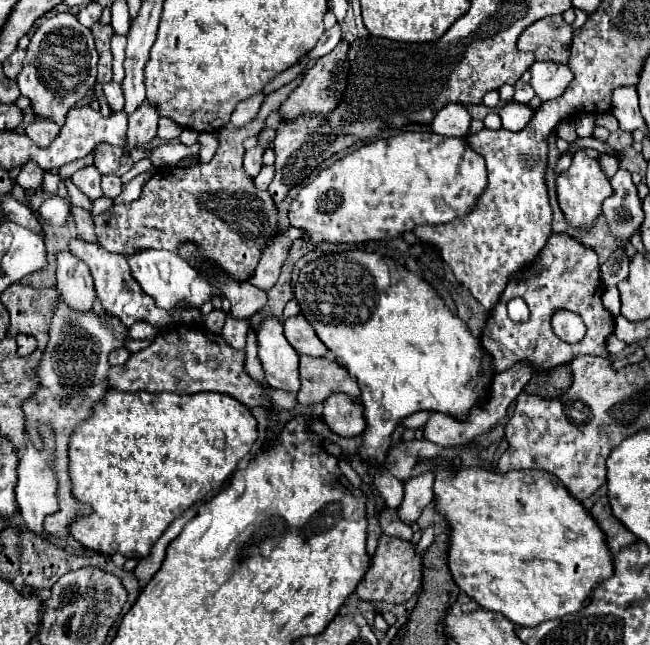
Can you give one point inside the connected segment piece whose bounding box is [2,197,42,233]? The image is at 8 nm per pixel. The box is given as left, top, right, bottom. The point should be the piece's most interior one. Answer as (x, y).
(20, 214)

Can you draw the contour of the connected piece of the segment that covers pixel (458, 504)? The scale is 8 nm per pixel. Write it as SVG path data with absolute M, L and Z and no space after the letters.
M434 469L436 471L436 501L438 501L438 511L446 517L446 521L452 527L450 533L450 571L454 575L454 581L458 583L458 587L470 595L480 607L488 609L488 611L496 611L506 615L512 623L520 625L520 627L536 627L548 619L558 619L570 613L580 611L582 607L586 607L592 597L592 591L606 579L610 579L610 575L614 575L614 559L612 553L606 545L606 535L602 533L602 529L598 529L596 519L590 515L590 511L584 509L584 505L570 497L566 487L562 487L562 481L558 481L558 477L540 471L540 469L530 469L530 471L508 471L504 475L500 473L492 473L486 469L462 469L462 471L448 471L448 469Z

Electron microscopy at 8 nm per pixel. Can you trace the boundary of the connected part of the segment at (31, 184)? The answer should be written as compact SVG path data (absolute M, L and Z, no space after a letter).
M28 161L26 165L22 165L20 167L20 173L18 173L18 177L16 177L16 183L22 187L22 189L26 189L26 191L30 191L30 189L40 189L40 185L42 185L42 169L34 163L34 161Z

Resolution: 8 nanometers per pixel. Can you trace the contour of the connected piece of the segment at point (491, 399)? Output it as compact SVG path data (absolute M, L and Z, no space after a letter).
M514 363L510 369L502 371L502 373L496 373L492 377L492 385L490 385L490 393L486 397L484 403L480 403L478 407L472 407L472 411L464 417L464 419L456 419L448 413L434 413L428 423L424 425L424 437L436 445L442 445L442 447L458 447L458 445L466 445L470 443L474 437L482 435L482 433L488 433L498 421L502 421L508 413L508 407L512 405L512 401L522 393L524 385L530 381L532 377L532 367L528 363Z

